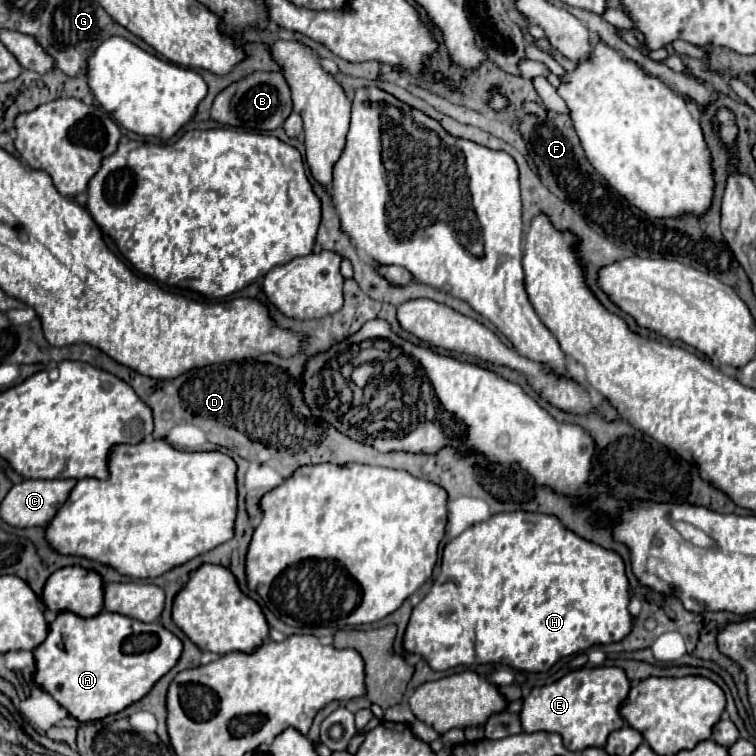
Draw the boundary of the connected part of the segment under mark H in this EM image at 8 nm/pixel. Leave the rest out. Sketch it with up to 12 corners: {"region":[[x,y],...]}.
{"region":[[553,515],[451,539],[403,649],[433,671],[631,631],[621,557]]}

